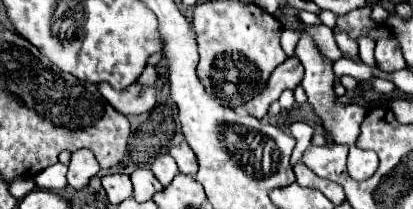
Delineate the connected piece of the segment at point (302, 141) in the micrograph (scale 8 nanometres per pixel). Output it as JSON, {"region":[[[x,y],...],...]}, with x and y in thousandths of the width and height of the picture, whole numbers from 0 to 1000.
{"region":[[[712,584],[712,593],[702,593],[702,641],[717,670],[717,699],[712,699],[712,727],[707,727],[707,756],[702,756],[702,785],[712,794],[731,756],[736,718],[751,699],[760,622],[746,593],[736,593],[736,584]]]}

